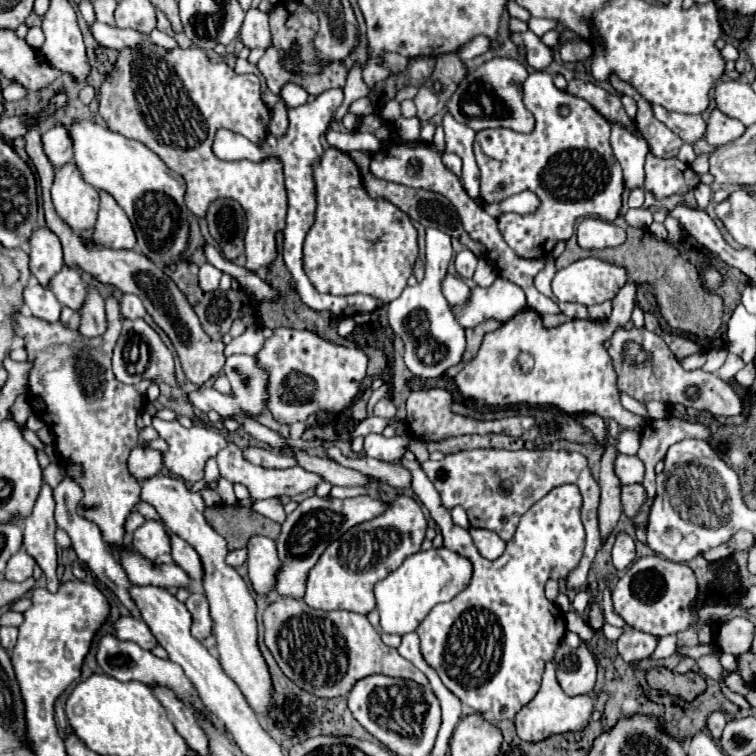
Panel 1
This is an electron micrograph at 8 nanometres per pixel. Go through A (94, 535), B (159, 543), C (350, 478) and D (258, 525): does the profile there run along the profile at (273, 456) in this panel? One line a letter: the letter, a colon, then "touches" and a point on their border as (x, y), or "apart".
A: apart
B: apart
C: touches (296, 458)
D: apart

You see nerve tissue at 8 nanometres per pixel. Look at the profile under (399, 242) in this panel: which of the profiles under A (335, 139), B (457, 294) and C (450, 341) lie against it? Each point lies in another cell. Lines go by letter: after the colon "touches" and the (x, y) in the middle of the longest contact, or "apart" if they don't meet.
A: touches (339, 149)
B: apart
C: touches (397, 296)

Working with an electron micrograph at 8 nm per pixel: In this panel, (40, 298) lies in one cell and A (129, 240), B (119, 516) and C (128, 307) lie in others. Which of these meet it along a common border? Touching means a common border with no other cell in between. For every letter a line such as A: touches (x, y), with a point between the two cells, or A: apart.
A: apart
B: touches (42, 319)
C: apart

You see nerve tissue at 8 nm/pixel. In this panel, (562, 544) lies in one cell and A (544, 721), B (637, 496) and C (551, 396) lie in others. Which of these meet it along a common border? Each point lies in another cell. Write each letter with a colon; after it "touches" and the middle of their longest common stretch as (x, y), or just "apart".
A: touches (536, 691)
B: apart
C: apart

